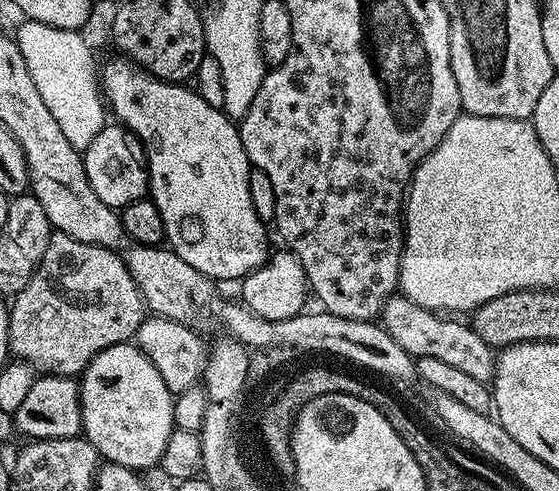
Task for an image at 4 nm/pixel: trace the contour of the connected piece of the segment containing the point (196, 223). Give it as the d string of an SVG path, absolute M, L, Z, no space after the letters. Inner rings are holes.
M122 56L114 57L109 59L104 66L102 63L101 73L97 78L101 87L101 97L106 109L113 115L114 121L118 125L126 126L143 146L143 153L147 156L149 198L150 201L154 202L157 212L161 212L166 245L174 254L181 256L181 260L185 260L185 264L189 264L189 268L197 268L197 272L201 272L212 280L218 280L220 283L227 282L230 278L241 280L246 274L252 274L269 257L269 249L267 250L268 227L257 216L257 212L253 212L253 200L249 200L249 176L253 167L251 161L247 159L245 148L241 144L239 126L232 119L228 118L216 103L214 106L213 103L206 102L197 91L190 90L190 85L160 82L158 78L154 78L153 75L146 74L145 71L140 70L134 62L128 62Z

